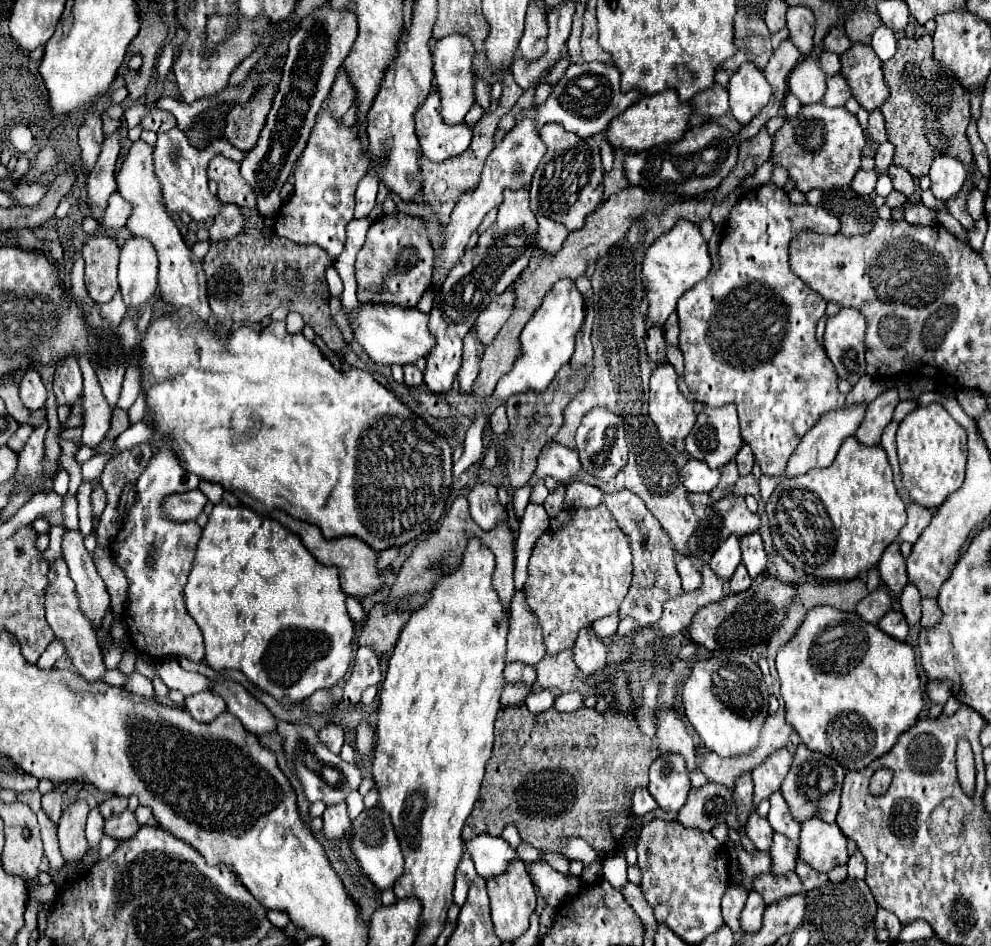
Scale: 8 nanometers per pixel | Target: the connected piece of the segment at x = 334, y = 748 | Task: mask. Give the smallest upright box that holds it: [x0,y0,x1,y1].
[318,724,344,754]

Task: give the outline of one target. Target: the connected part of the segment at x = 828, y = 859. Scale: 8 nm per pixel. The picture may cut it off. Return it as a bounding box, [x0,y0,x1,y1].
[800,816,846,872]

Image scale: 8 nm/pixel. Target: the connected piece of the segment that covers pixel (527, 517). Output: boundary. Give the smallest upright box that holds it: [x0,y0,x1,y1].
[514,502,550,590]

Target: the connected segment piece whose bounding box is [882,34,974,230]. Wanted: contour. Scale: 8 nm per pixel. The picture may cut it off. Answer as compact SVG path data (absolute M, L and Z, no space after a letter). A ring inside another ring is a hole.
M930 34L898 40L896 54L882 66L884 80L890 88L890 98L882 106L882 114L886 118L888 140L896 146L894 164L908 170L914 178L920 178L928 174L932 158L940 154L948 154L960 160L968 168L968 178L964 182L964 188L947 200L947 207L966 230L972 230L974 220L966 210L966 196L974 188L974 160L966 138L966 126L970 122L970 100L964 98L964 94L956 90L956 86L948 86L952 82L948 82L948 78L940 78L940 70L932 66Z

